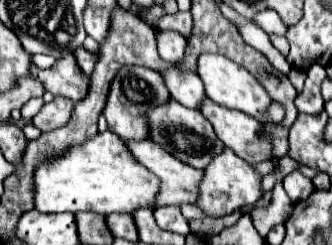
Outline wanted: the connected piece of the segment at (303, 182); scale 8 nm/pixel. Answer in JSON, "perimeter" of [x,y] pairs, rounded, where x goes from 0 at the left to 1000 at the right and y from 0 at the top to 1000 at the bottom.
{"perimeter":[[[889,686],[877,710],[864,710],[864,718],[852,727],[852,759],[858,759],[858,784],[870,792],[870,808],[877,808],[883,824],[919,816],[919,808],[949,776],[937,727],[913,718],[901,686]]]}

